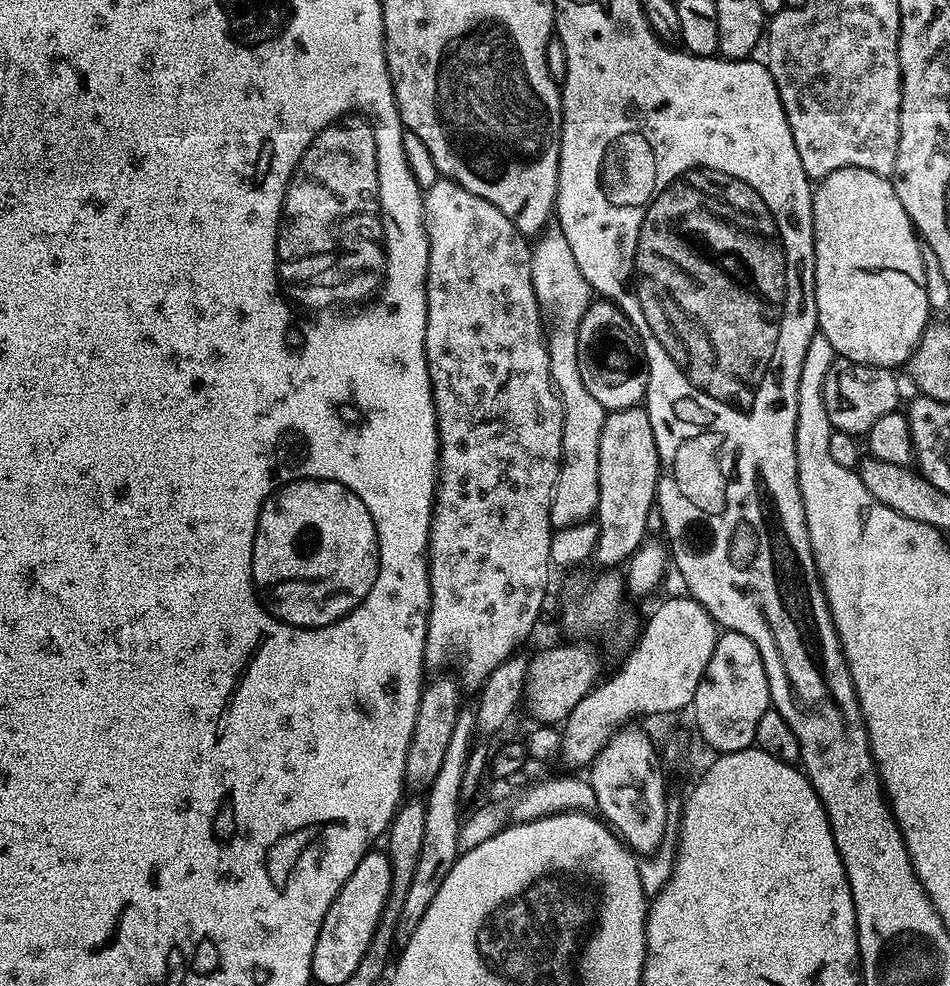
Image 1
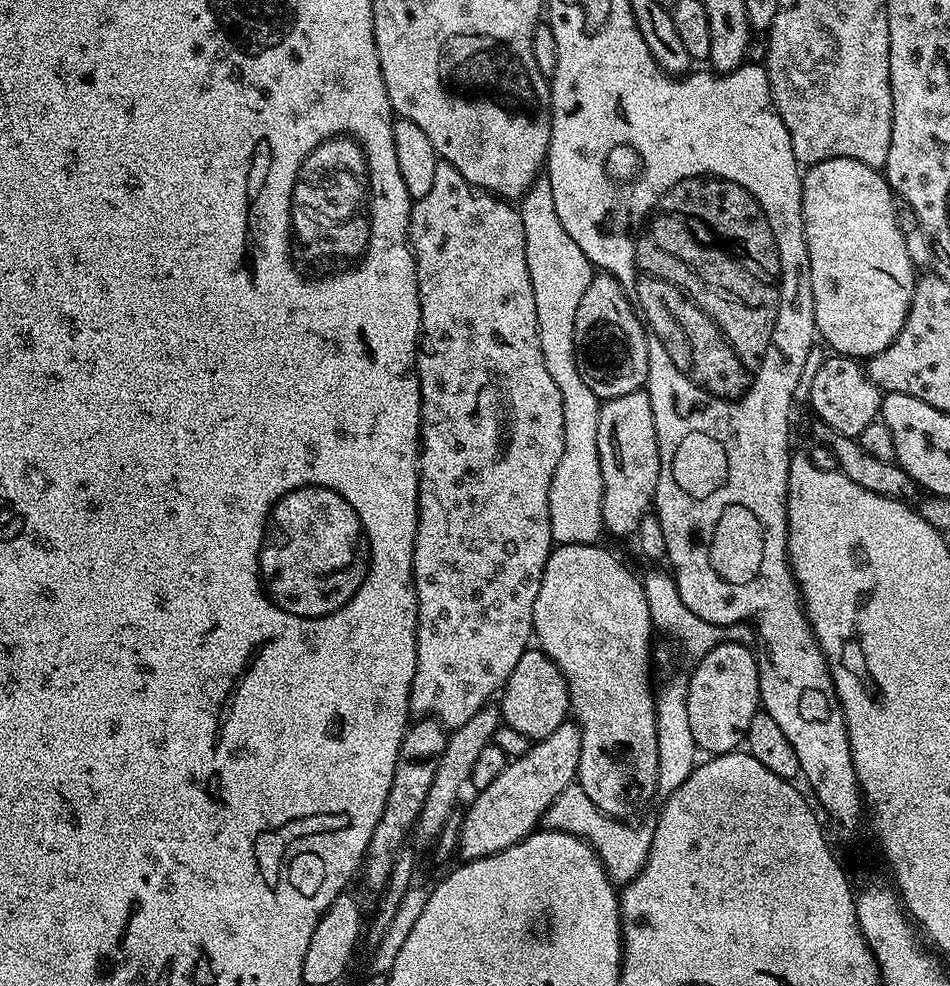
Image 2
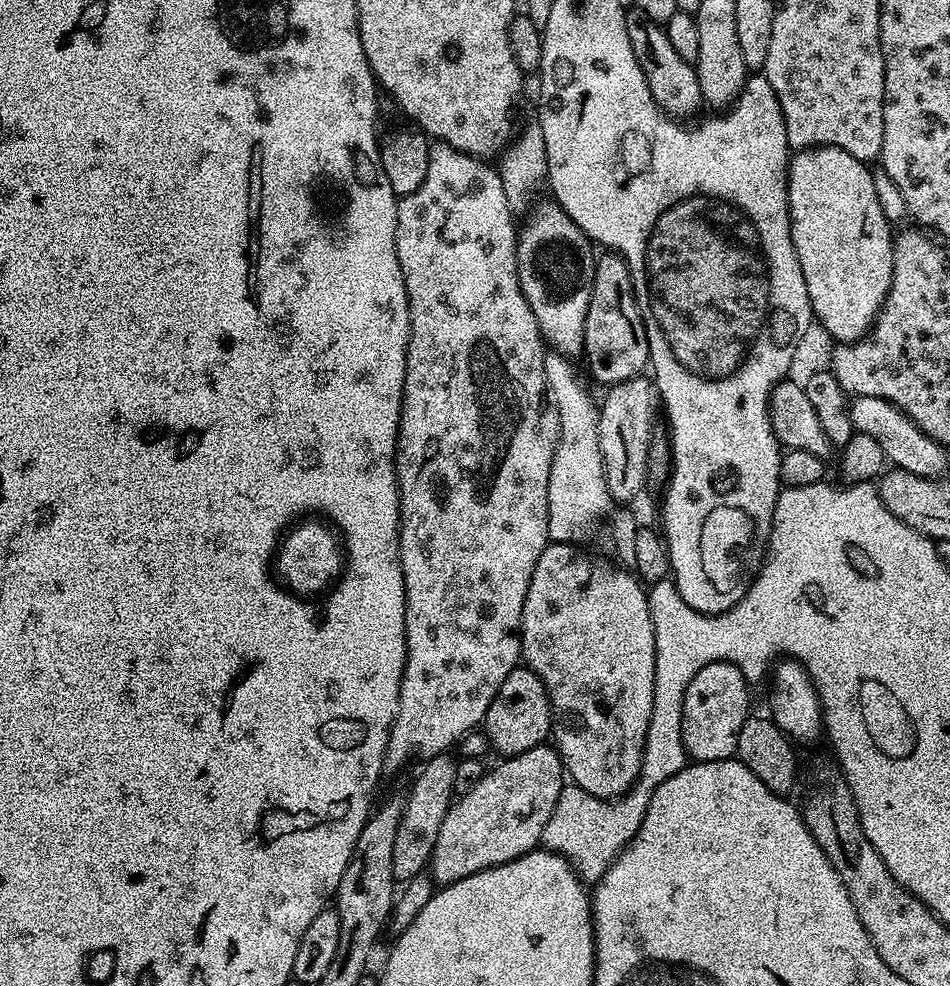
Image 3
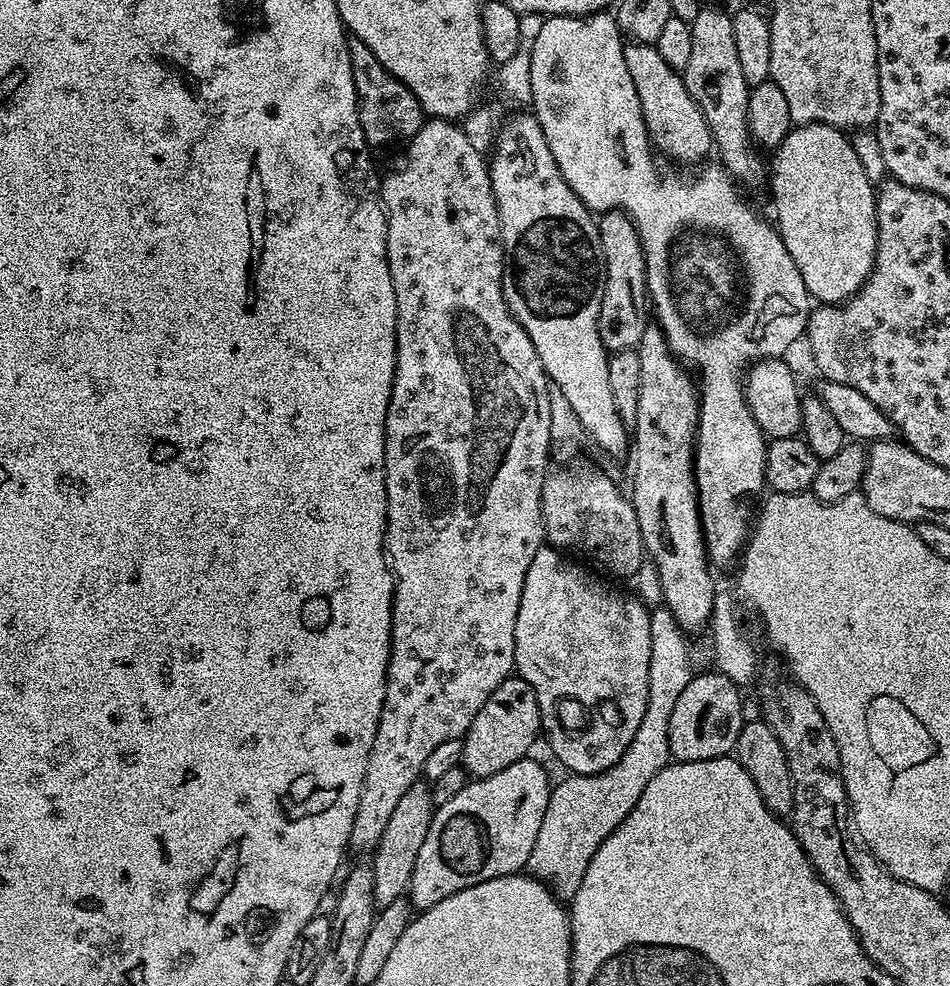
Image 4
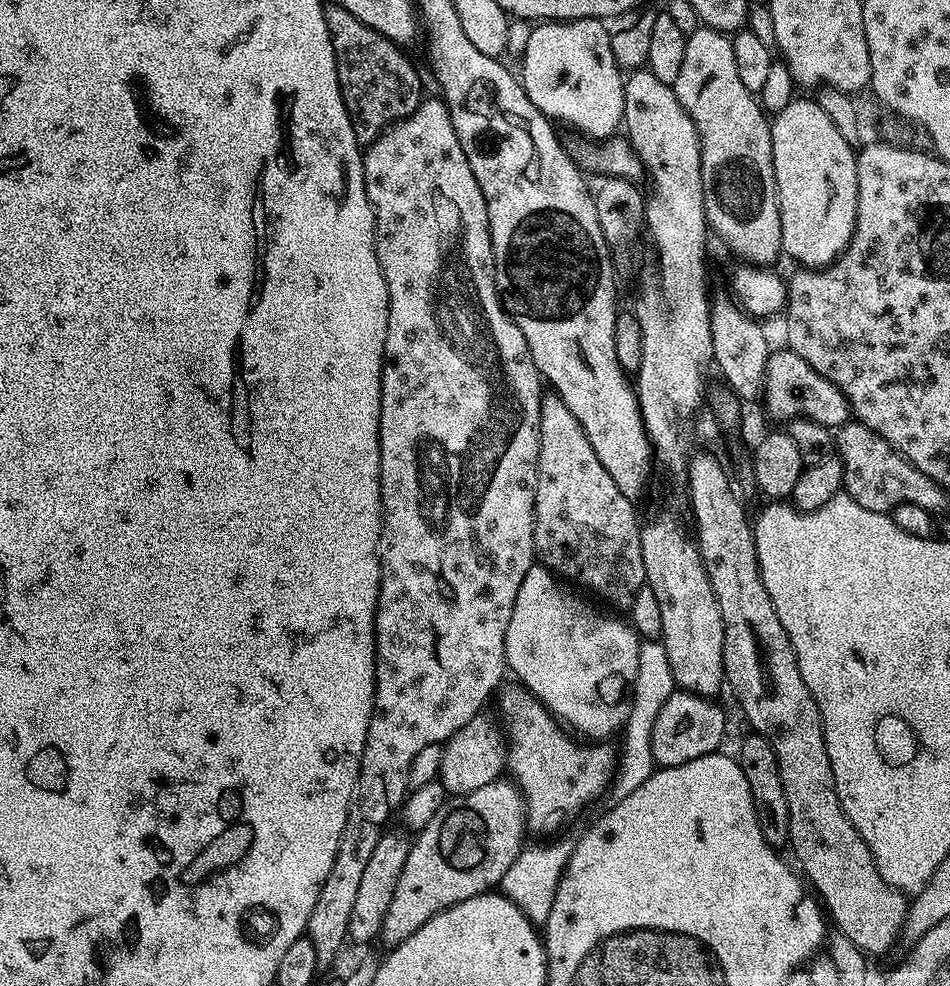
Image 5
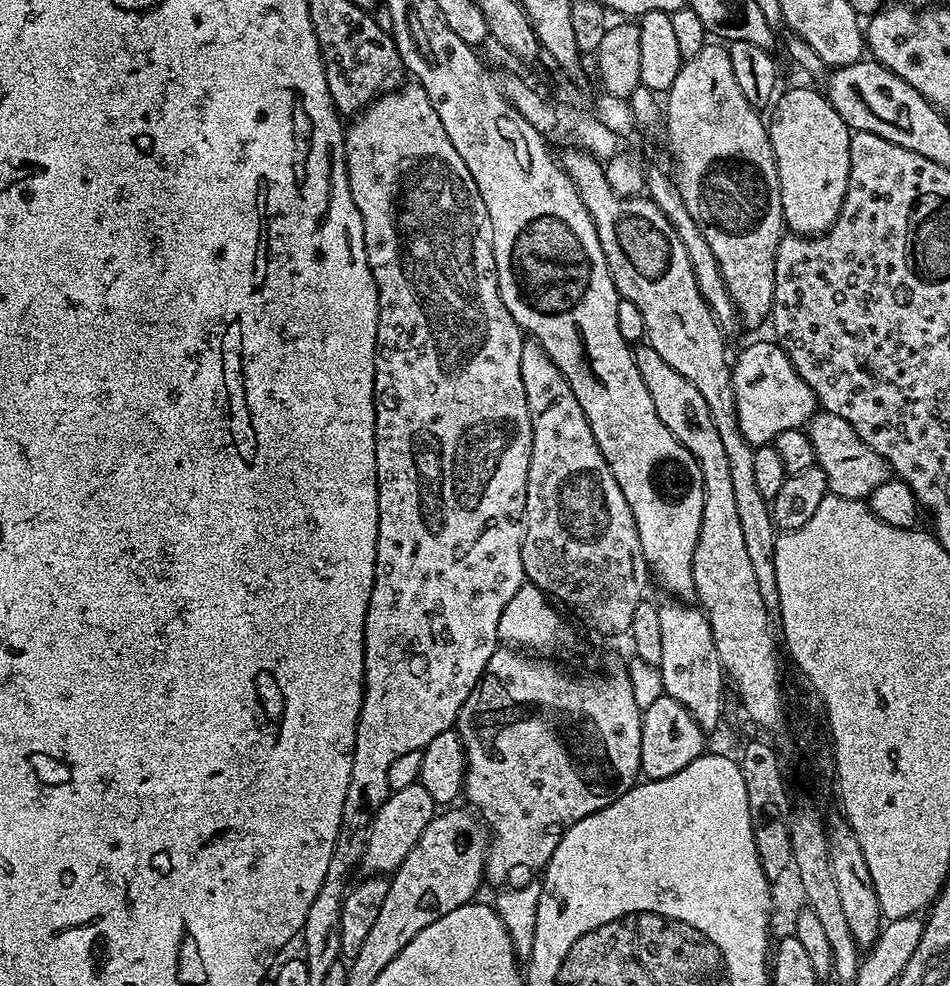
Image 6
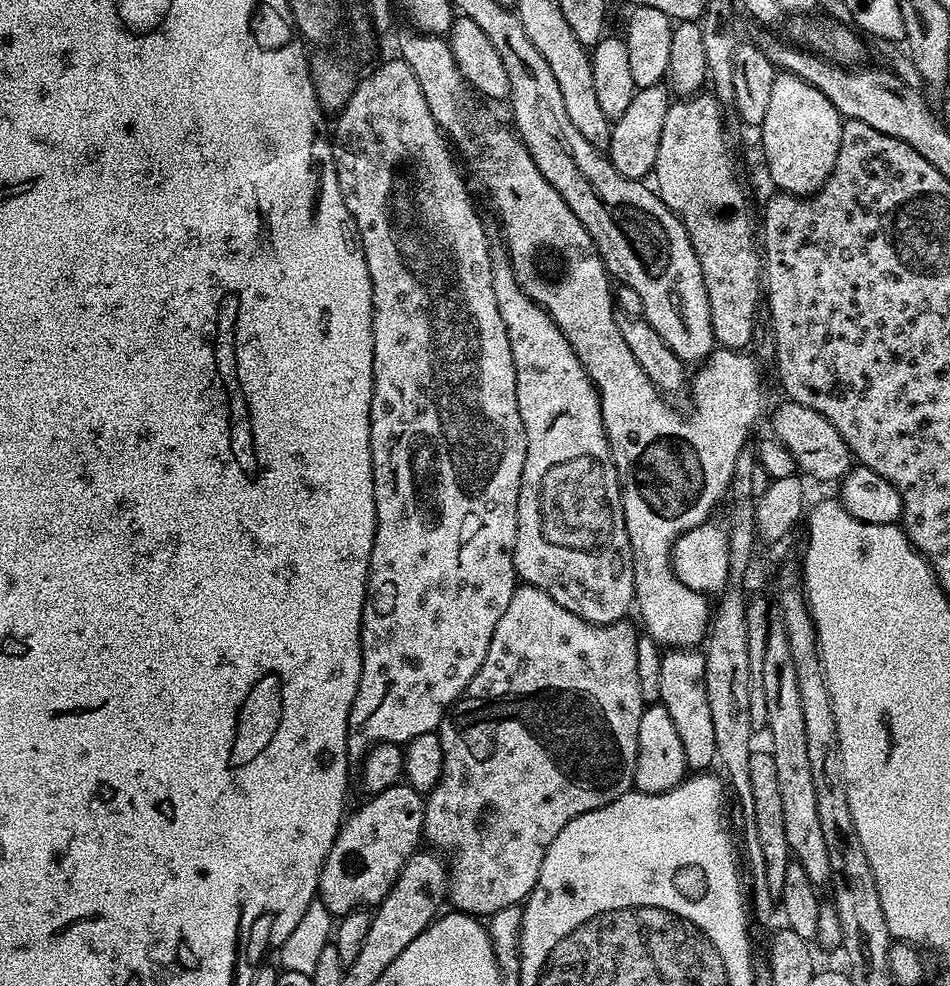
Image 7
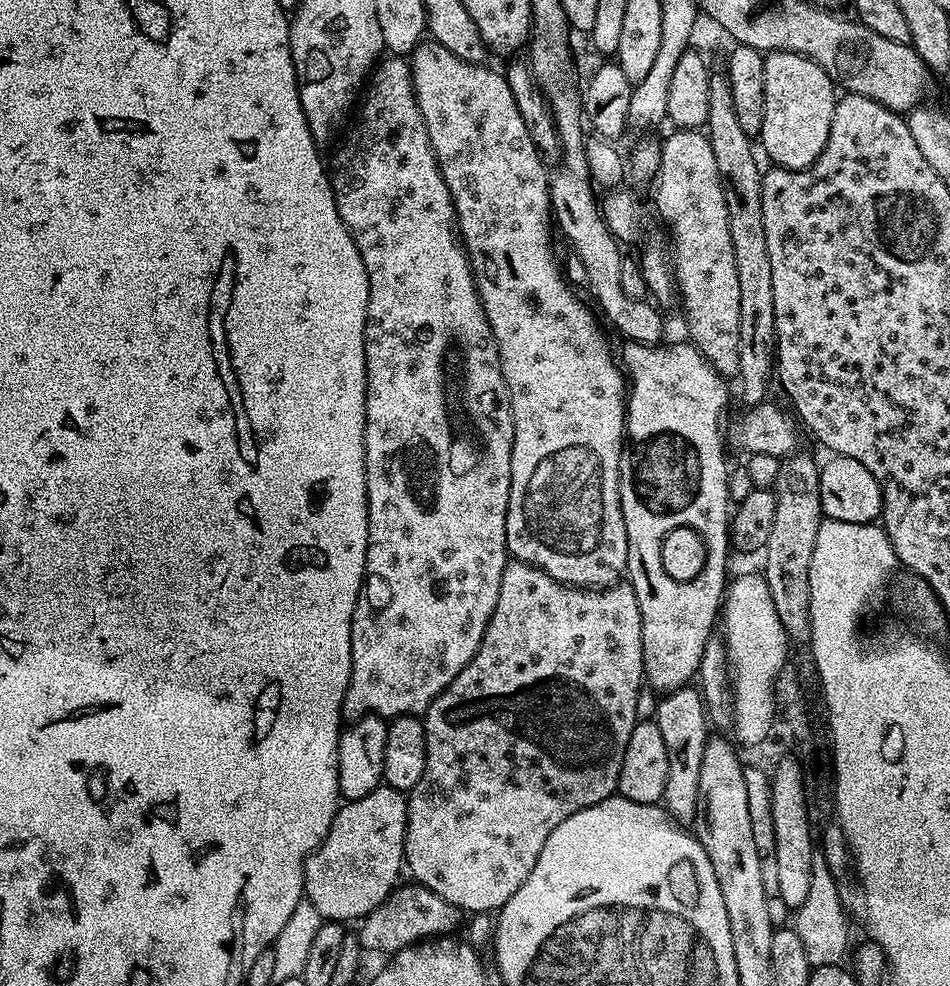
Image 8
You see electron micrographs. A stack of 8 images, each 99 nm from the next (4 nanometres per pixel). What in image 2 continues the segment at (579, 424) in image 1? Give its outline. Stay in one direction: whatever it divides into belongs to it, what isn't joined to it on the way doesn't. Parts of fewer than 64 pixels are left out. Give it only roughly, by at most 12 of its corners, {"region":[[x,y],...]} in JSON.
{"region":[[546,176],[518,211],[538,346],[564,441],[550,482],[557,545],[606,532],[602,400],[583,381],[575,315],[592,263],[566,234]]}

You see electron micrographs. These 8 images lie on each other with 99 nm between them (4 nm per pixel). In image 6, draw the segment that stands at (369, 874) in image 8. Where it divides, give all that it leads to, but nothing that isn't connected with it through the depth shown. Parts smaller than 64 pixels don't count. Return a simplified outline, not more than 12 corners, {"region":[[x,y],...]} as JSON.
{"region":[[418,782],[372,819],[362,868],[391,874],[438,805]]}

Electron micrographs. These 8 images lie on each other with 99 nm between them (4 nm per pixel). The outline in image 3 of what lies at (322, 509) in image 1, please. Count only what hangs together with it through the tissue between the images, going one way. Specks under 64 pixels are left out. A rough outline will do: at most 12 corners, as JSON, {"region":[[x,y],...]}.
{"region":[[320,518],[289,527],[274,557],[279,583],[301,598],[327,593],[346,553]]}

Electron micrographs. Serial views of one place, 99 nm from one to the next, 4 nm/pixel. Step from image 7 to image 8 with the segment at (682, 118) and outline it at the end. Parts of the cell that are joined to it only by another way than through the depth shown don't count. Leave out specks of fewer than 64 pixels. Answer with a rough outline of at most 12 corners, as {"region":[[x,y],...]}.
{"region":[[703,131],[654,177],[687,339],[739,377],[738,269]]}

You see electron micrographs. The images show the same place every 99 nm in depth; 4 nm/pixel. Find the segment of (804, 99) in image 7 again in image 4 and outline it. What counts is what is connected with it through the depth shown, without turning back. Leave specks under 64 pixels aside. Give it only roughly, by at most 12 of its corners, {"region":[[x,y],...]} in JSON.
{"region":[[793,127],[770,160],[774,227],[809,297],[872,275],[876,192],[851,139]]}

